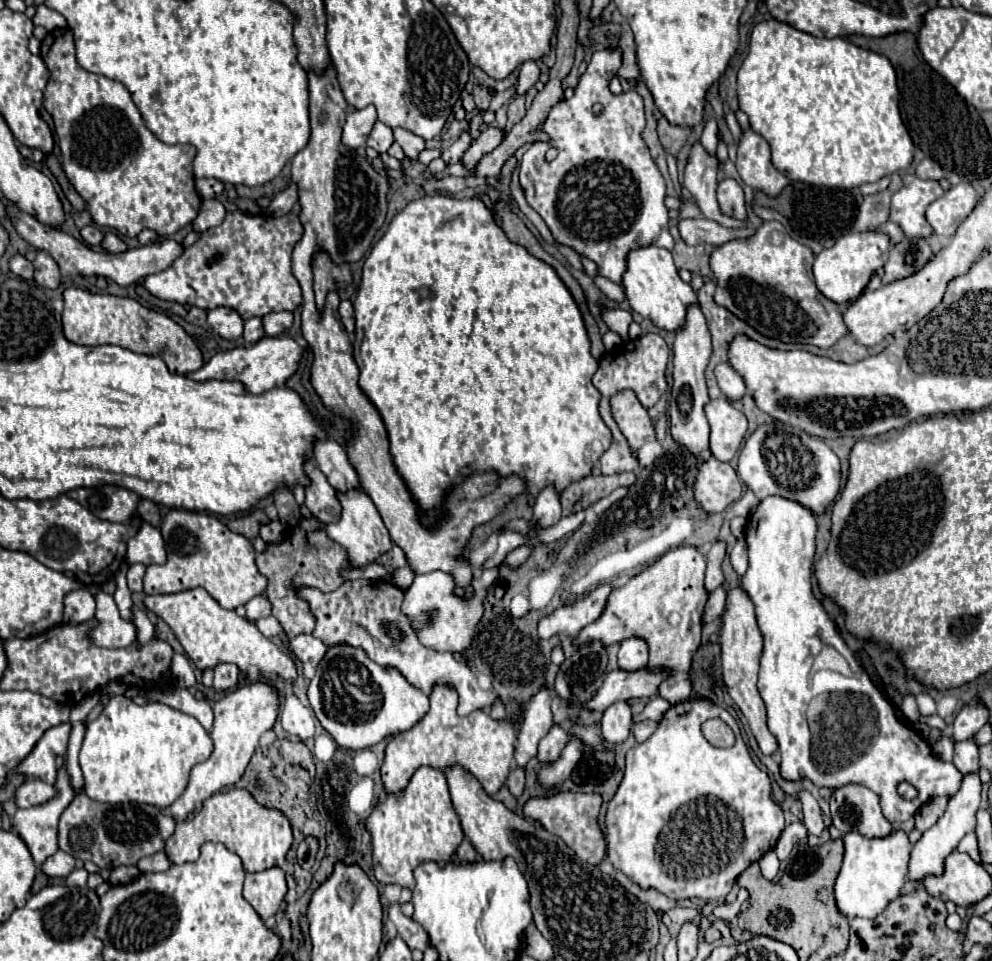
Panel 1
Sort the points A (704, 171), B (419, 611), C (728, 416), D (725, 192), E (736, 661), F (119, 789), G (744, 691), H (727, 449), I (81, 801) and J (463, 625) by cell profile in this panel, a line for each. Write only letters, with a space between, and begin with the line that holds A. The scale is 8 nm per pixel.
A
B J
C H
D
E G
F
I

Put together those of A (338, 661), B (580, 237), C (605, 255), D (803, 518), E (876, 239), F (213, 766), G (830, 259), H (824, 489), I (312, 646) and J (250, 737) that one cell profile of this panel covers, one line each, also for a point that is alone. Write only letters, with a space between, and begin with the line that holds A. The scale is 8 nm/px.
A
B C
D
E G
F J
H
I

